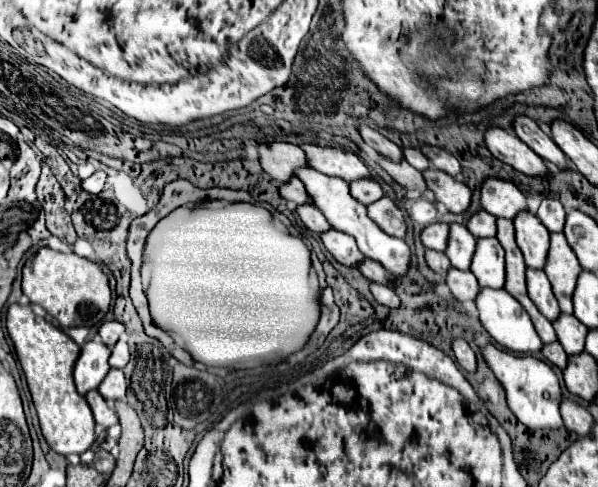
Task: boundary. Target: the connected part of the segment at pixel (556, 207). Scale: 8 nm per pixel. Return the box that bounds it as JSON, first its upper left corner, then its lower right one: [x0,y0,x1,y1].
[536,199,566,231]

